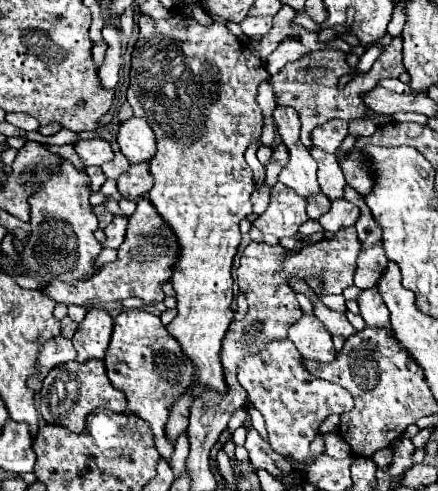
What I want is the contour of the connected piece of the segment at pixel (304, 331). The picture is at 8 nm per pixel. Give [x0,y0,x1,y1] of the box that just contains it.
[288,315,336,363]

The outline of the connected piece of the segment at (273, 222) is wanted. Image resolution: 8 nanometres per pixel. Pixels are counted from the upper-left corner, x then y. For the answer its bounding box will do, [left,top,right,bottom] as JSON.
[252,183,308,237]

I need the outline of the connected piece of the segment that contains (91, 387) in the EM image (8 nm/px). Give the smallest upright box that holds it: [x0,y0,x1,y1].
[40,359,126,433]

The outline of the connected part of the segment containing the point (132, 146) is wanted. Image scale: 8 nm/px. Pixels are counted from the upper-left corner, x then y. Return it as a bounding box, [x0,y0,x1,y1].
[116,117,156,163]

